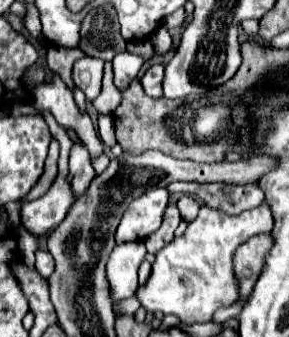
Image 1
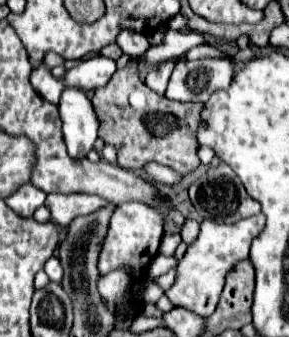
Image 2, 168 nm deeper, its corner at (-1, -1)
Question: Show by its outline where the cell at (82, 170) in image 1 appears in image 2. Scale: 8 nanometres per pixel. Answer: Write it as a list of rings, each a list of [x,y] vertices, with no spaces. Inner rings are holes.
[[[65,88],[59,102],[63,120],[63,136],[71,158],[85,158],[97,140],[99,120],[93,112],[91,100],[79,88]]]

